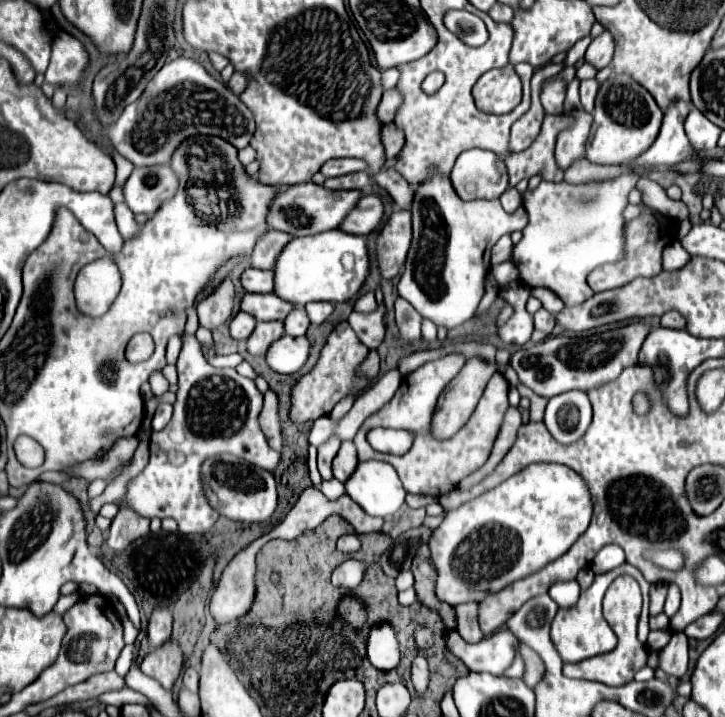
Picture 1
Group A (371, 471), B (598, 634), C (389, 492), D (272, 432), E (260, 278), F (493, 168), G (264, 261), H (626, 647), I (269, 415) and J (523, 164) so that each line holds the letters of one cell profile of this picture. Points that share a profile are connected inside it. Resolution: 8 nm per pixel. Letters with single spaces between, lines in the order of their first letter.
A C
B
D I
E
F
G
H
J

